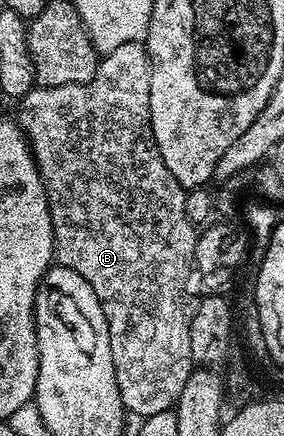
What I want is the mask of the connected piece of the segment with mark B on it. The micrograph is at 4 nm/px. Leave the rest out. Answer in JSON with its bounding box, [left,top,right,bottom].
[16,42,198,418]

